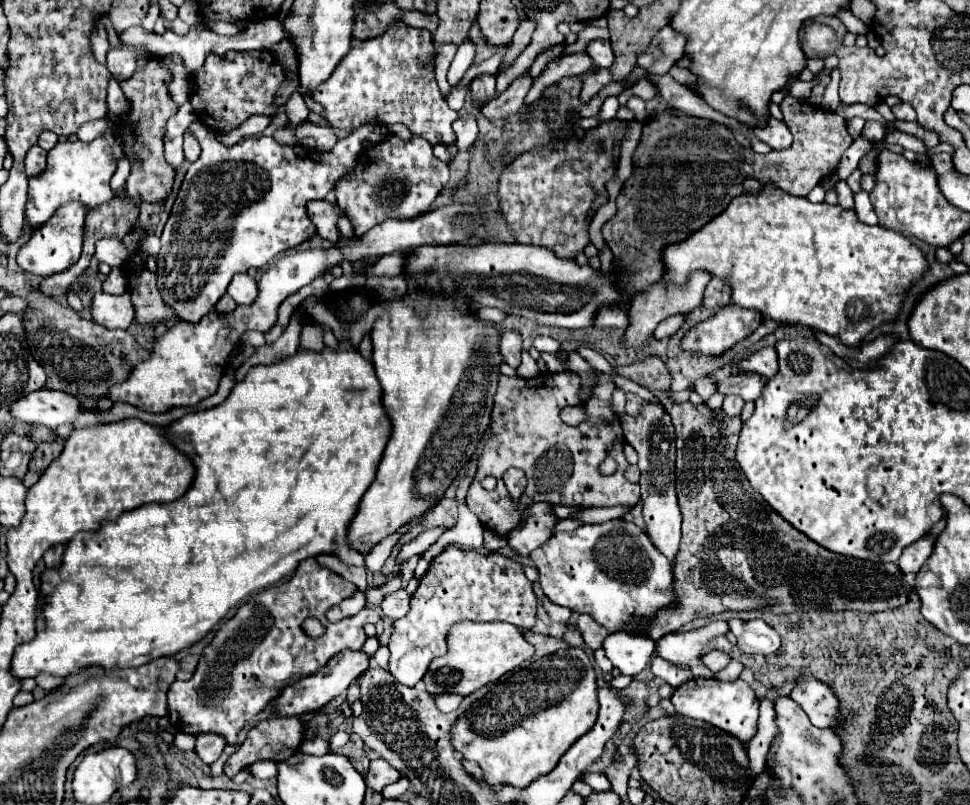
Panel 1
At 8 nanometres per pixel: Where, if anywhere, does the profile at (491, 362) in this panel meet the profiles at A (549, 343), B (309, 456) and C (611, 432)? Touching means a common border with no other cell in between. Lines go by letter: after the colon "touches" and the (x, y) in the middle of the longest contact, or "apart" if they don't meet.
A: apart
B: touches (378, 463)
C: touches (489, 418)

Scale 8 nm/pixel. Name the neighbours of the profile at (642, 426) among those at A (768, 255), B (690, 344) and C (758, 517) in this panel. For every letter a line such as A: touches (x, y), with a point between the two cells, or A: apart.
A: apart
B: apart
C: touches (675, 481)

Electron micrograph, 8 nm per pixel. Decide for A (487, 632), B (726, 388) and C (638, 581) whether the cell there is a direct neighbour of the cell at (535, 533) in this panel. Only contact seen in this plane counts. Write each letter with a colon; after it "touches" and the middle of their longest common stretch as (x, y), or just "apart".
A: apart
B: apart
C: touches (541, 544)

